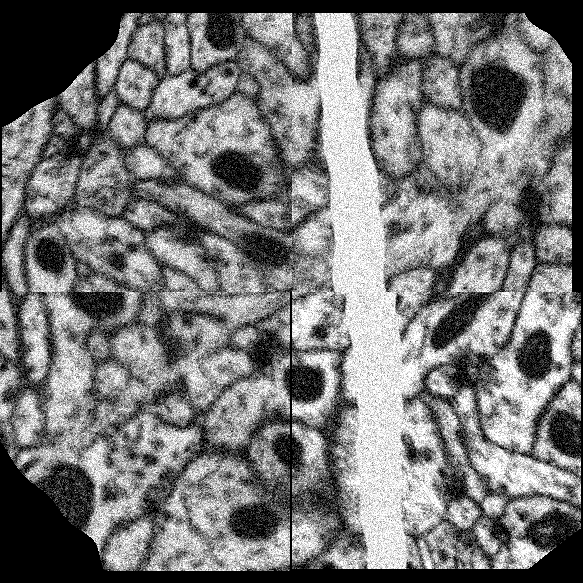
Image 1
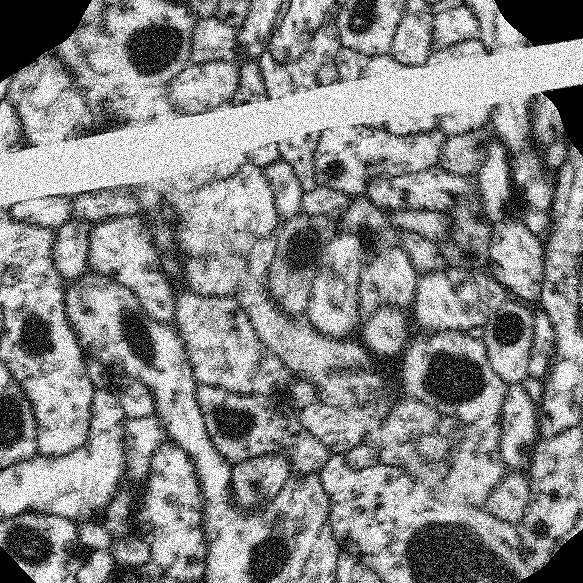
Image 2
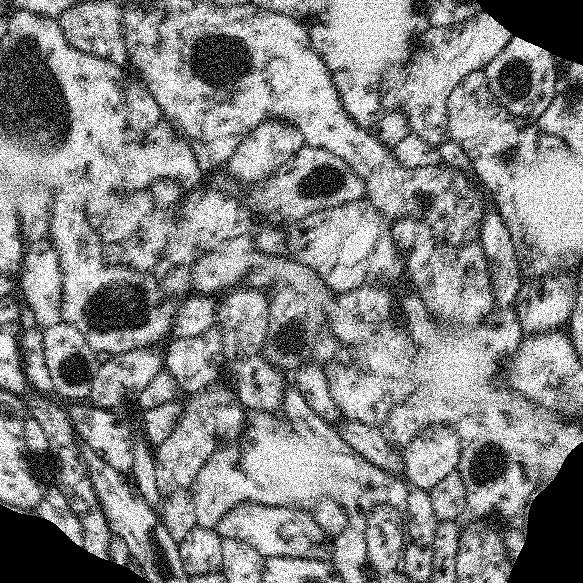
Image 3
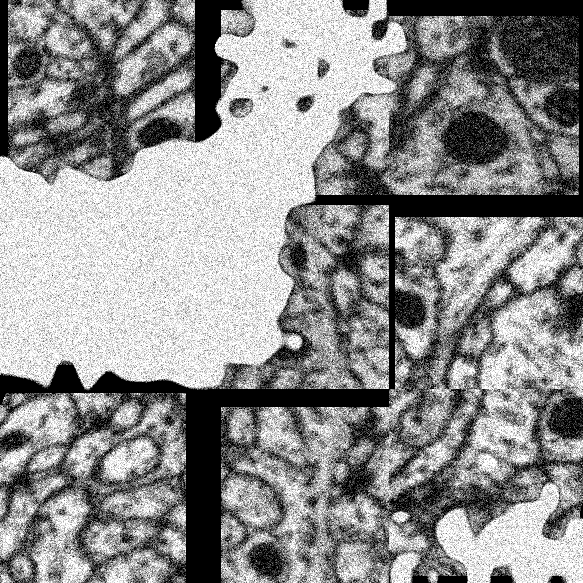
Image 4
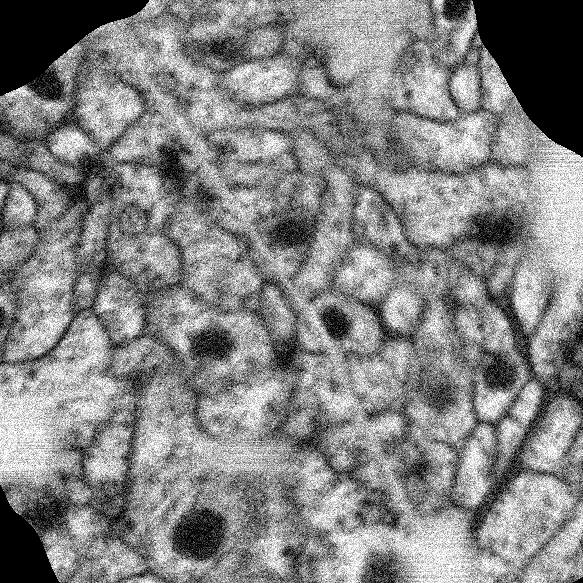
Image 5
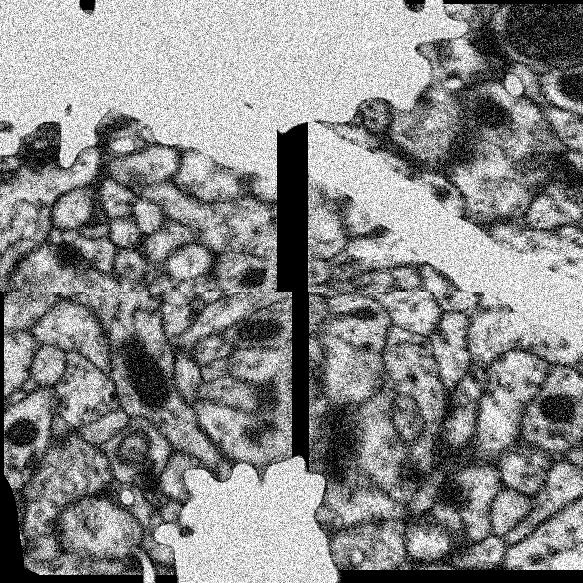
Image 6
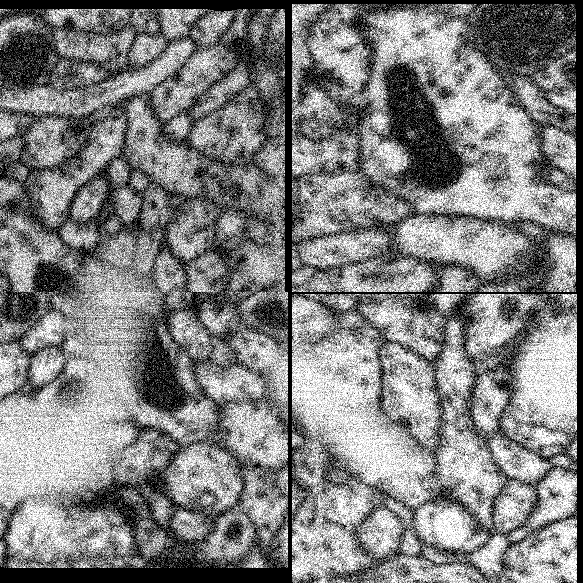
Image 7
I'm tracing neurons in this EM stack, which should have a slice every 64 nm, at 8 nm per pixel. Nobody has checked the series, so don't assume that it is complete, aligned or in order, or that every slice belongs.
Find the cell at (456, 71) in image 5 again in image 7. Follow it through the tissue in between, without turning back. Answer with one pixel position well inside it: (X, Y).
(45, 367)

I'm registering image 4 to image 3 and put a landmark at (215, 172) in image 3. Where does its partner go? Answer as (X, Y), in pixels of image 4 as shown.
(386, 190)

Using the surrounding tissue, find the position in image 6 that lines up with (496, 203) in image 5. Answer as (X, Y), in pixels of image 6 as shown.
(65, 280)

